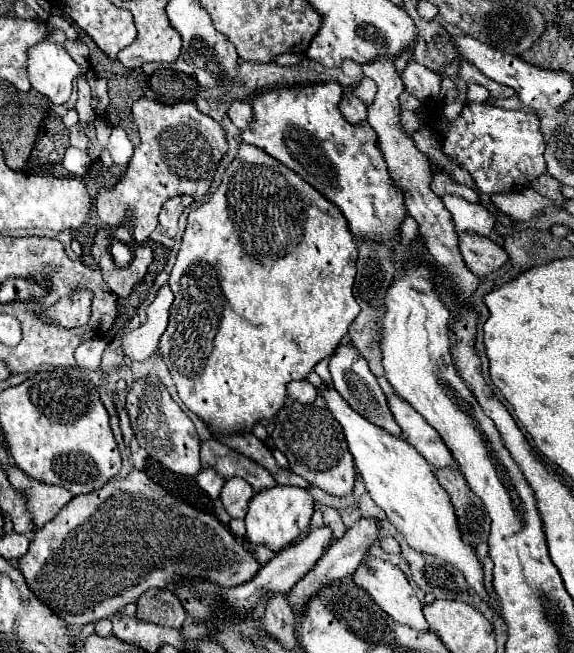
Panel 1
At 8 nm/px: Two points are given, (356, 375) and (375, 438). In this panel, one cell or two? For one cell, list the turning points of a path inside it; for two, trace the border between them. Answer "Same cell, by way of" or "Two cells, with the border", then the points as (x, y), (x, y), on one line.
Two cells, with the border (343, 397), (345, 402), (348, 402), (348, 405), (354, 411), (360, 413), (362, 417), (374, 423), (374, 425), (385, 429), (389, 434), (395, 435)

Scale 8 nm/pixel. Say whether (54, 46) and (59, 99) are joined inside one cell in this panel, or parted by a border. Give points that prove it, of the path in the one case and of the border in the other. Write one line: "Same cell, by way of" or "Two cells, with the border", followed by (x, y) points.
Same cell, by way of (61, 96)

